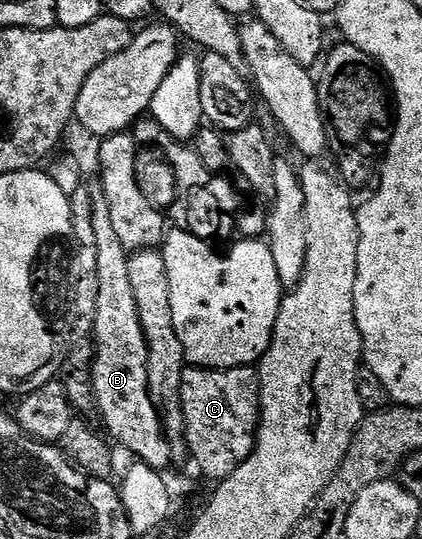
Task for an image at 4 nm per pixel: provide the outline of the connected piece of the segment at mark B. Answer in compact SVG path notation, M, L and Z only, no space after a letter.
M100 189L93 191L93 224L99 265L99 299L96 302L92 365L95 407L98 412L101 410L108 438L118 448L126 447L134 455L134 460L149 467L164 469L173 463L173 454L169 440L165 438L161 412L149 392L149 342L143 333L139 308L135 305L135 292L131 290L127 273L130 252L123 249L115 228L111 226L111 209L107 209L107 197Z

